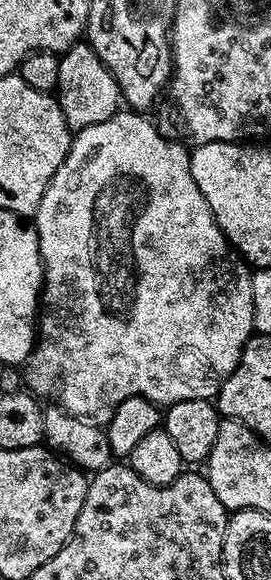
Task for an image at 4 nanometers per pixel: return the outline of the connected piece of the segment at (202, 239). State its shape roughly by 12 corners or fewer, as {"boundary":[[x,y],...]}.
{"boundary":[[125,108],[35,215],[23,382],[97,420],[216,399],[250,263]]}

